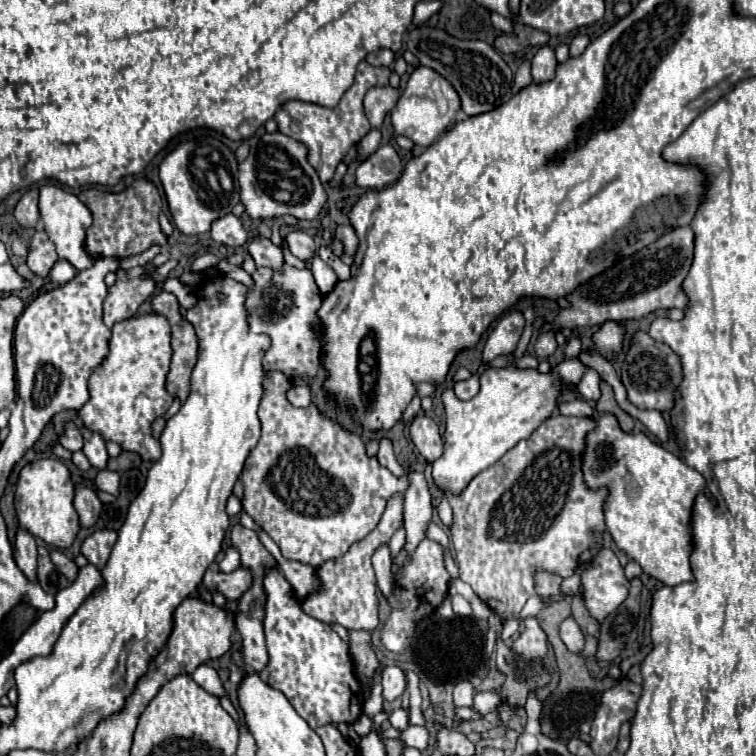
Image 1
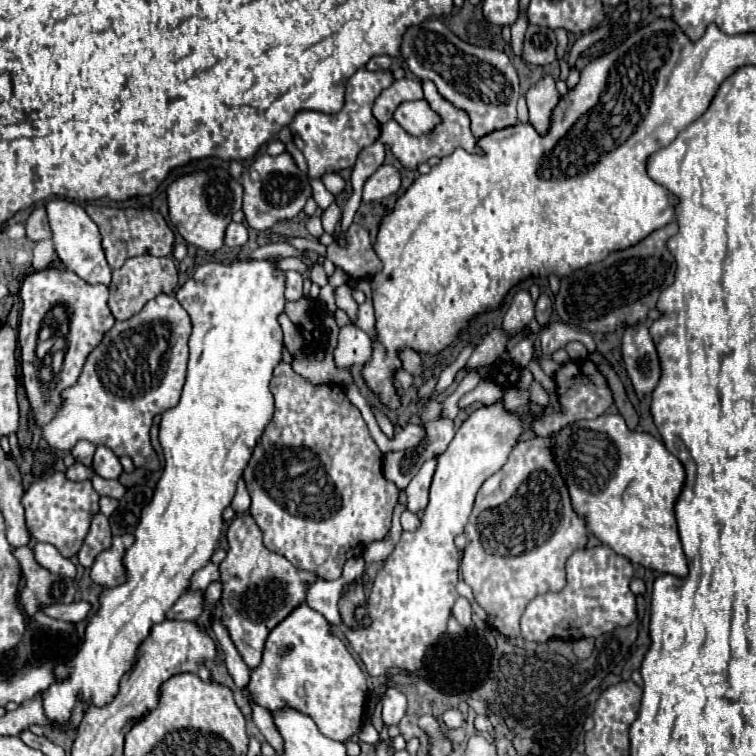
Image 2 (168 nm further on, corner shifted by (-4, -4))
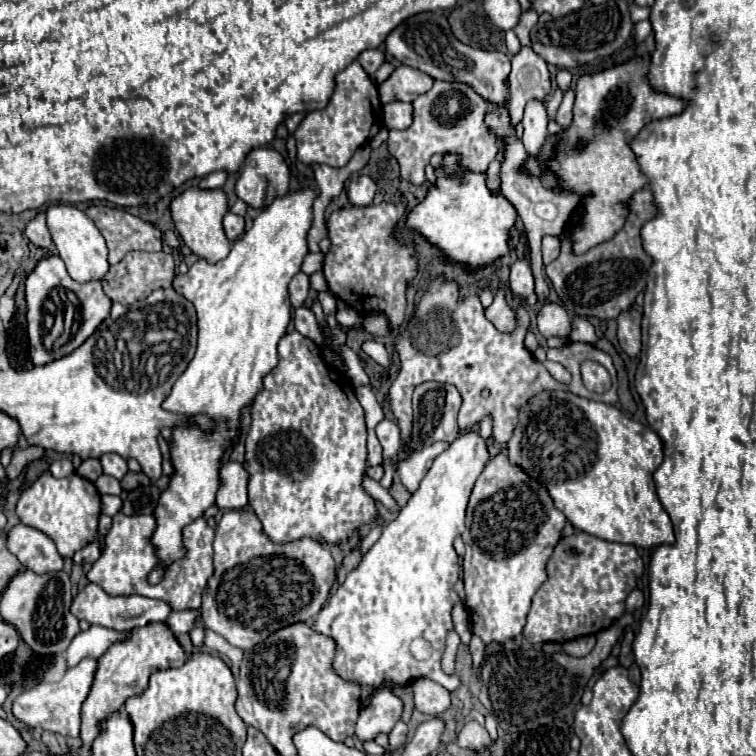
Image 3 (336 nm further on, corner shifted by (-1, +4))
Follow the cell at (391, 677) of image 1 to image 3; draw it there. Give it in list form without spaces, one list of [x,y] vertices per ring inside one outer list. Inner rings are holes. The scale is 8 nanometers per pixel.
[[[378,689],[370,703],[360,711],[360,717],[358,717],[358,723],[356,723],[356,737],[364,743],[364,741],[374,741],[380,733],[390,733],[392,727],[398,723],[402,715],[402,701],[390,691],[390,689]]]

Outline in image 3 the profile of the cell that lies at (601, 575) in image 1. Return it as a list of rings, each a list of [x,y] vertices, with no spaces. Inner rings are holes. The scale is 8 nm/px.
[[[588,533],[562,537],[546,563],[548,579],[532,597],[524,637],[534,643],[566,643],[608,629],[624,613],[624,601],[644,573],[634,545],[610,543]]]

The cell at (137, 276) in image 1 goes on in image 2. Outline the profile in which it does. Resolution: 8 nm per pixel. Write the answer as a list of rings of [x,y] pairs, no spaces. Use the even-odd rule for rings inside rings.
[[[153,255],[131,257],[125,261],[121,269],[113,271],[113,281],[109,285],[109,309],[117,321],[127,321],[133,315],[137,315],[149,299],[161,293],[173,293],[175,287],[177,287],[177,267],[173,259]]]

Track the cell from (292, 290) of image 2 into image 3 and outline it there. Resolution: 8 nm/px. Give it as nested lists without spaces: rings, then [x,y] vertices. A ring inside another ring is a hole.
[[[300,271],[300,273],[290,281],[290,287],[288,287],[288,291],[290,291],[290,303],[292,303],[294,309],[304,305],[306,297],[308,297],[308,289],[310,289],[310,285],[308,285],[308,275]]]

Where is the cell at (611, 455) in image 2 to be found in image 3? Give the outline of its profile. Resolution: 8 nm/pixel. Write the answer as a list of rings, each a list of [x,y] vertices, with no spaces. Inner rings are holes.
[[[542,391],[534,397],[530,397],[526,401],[526,405],[522,405],[518,409],[518,425],[510,437],[510,441],[506,443],[508,447],[508,461],[516,467],[520,467],[522,471],[526,471],[530,475],[530,479],[538,481],[540,485],[544,485],[556,505],[556,509],[560,509],[566,519],[580,531],[584,533],[590,533],[594,537],[600,537],[604,541],[614,541],[614,543],[632,543],[636,547],[656,547],[656,545],[668,545],[668,541],[674,541],[674,533],[672,533],[672,521],[668,521],[668,513],[664,513],[658,497],[656,497],[656,487],[652,485],[652,473],[660,467],[660,461],[664,459],[664,447],[662,447],[662,441],[660,437],[646,425],[638,423],[638,421],[632,421],[628,419],[618,407],[614,405],[606,405],[606,403],[598,403],[598,401],[590,401],[590,399],[584,399],[584,397],[578,397],[570,391]]]

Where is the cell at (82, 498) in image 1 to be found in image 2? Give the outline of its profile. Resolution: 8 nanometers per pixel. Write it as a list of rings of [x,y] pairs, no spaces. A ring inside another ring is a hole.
[[[95,513],[91,519],[91,527],[87,533],[87,539],[79,551],[79,563],[83,567],[91,567],[95,561],[95,555],[101,553],[111,545],[111,528],[108,517],[103,513]]]

